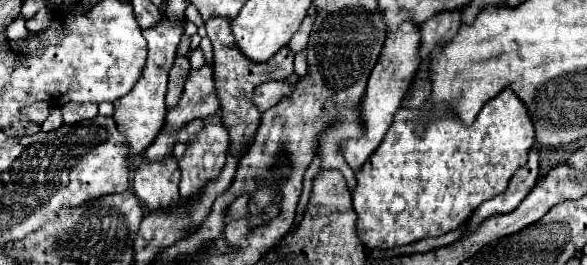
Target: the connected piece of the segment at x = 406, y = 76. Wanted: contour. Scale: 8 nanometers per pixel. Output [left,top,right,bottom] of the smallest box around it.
[340,21,420,171]

